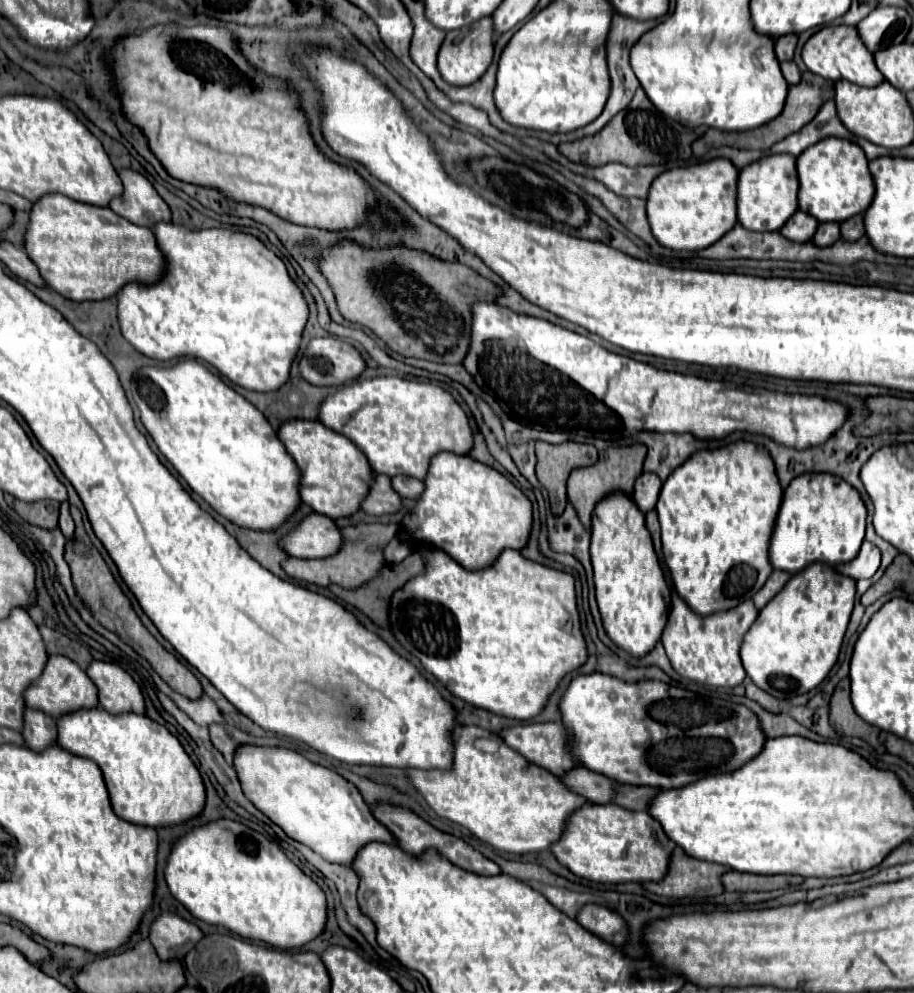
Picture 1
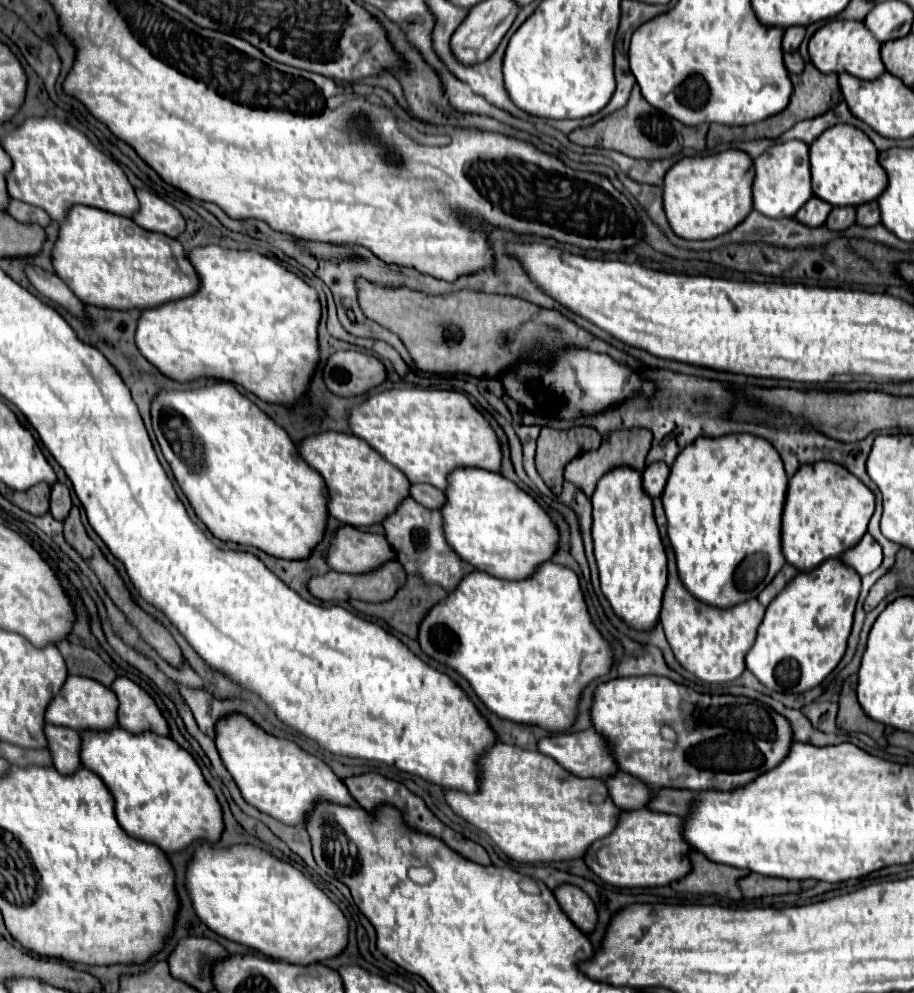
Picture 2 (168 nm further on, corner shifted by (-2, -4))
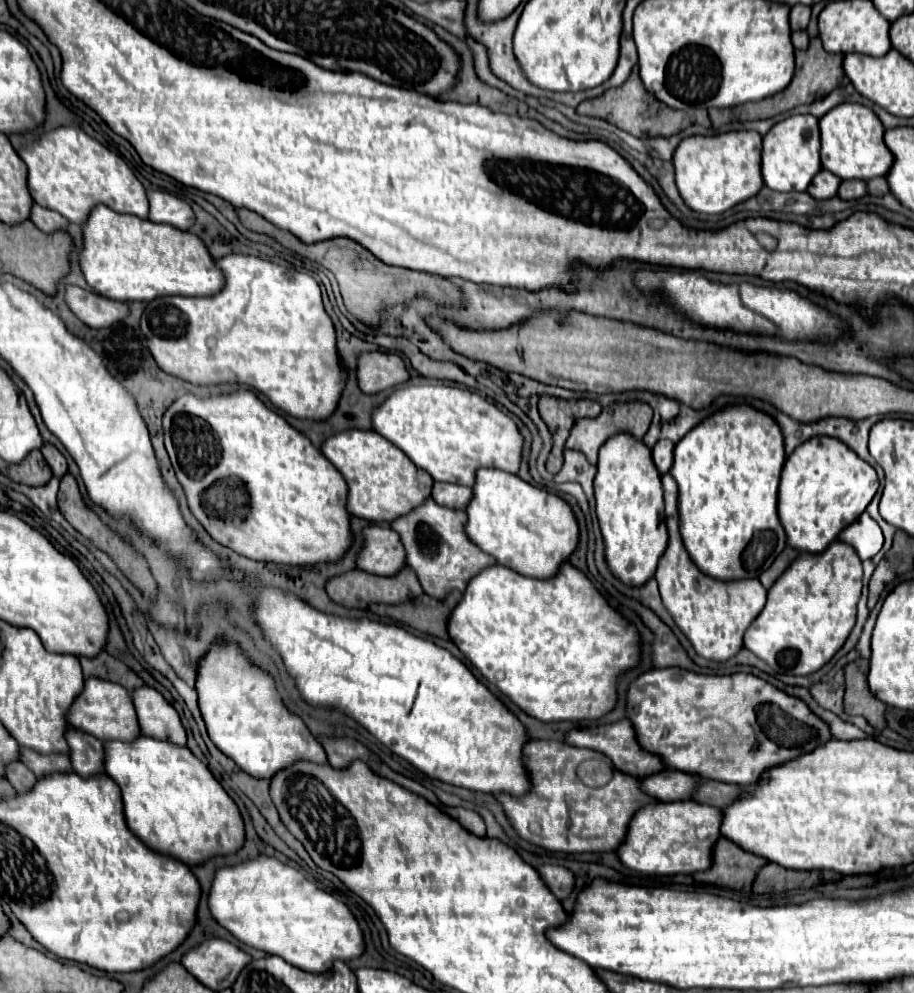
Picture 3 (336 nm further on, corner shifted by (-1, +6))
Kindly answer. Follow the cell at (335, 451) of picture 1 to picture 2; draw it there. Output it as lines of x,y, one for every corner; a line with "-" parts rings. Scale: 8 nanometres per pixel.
323,432
307,436
299,444
299,454
323,476
329,500
327,510
343,524
355,528
377,524
383,516
387,516
387,512
397,508
397,504
409,496
409,480
389,462
383,462
367,442
353,434

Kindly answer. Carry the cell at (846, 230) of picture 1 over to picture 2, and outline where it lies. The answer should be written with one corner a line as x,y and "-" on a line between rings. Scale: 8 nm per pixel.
875,200
857,208
857,220
855,220
855,224
869,228
869,226
879,224
879,220
881,220
879,218
879,206
877,206

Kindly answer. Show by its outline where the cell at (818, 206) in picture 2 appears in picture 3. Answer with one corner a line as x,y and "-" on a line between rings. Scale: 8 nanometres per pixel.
820,170
820,172
814,176
814,180
810,182
808,192
810,192
814,198
818,198
818,200
828,200
828,198
836,196
840,182
842,182
842,180
840,180
836,174
832,176
832,174
828,174
828,170

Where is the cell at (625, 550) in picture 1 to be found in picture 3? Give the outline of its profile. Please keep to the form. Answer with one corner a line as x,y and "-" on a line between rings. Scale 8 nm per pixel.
616,434
602,446
594,478
596,514
606,544
606,562
614,576
628,586
646,584
666,550
668,530
664,520
664,490
660,472
654,466
652,450
638,438

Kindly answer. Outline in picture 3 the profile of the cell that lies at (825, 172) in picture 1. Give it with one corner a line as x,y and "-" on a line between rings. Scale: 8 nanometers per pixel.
854,102
836,106
834,110
830,110
830,114
826,114
826,118
820,118
820,134
822,166
842,180
872,180
876,176
886,176
894,162
894,156
886,150
886,144
882,142
884,126
868,106

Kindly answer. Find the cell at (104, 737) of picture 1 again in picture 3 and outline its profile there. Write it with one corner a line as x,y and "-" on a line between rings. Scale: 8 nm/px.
140,736
138,740
126,742
106,742
106,774
120,786
124,798
124,814
128,828
154,852
176,858
184,864
198,866
212,856
226,856
238,852
244,846
246,832
244,820
234,804
234,800
226,794
220,782
212,776
212,772
184,746
174,746
170,742
154,740
148,736

